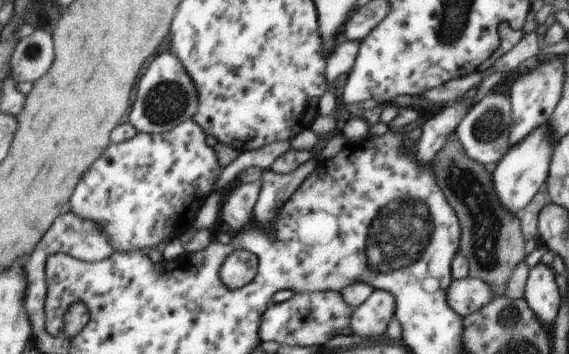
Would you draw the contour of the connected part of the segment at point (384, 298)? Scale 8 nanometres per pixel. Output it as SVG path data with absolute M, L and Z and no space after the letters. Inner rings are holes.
M374 289L373 294L357 308L353 309L352 324L354 336L377 338L385 332L387 322L397 306L396 297L391 292Z

